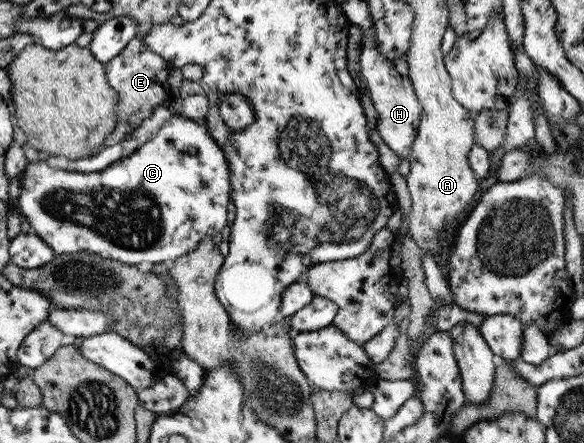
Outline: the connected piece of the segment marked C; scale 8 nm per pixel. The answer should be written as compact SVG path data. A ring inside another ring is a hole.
M177 114L163 123L161 129L149 141L133 151L133 154L129 155L129 157L113 162L113 164L98 172L69 172L68 170L50 167L46 160L41 157L39 160L36 157L30 159L27 166L25 166L25 170L19 175L21 193L18 204L20 205L23 216L27 219L29 225L32 226L31 231L36 236L39 236L56 255L77 253L95 254L95 256L101 256L101 258L117 260L125 265L143 265L146 267L158 263L170 264L181 258L181 256L185 256L185 254L193 253L203 240L213 239L227 225L227 205L231 199L231 180L229 180L229 175L231 175L231 172L229 172L227 158L225 158L223 150L217 146L217 142L209 136L206 120L195 122L195 120L187 118L187 116Z

